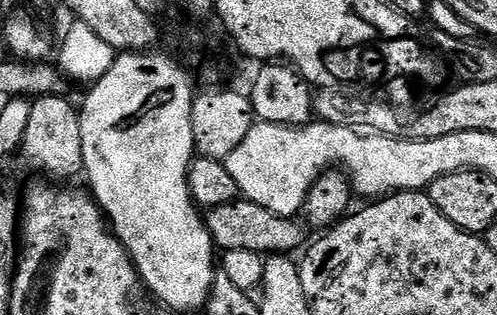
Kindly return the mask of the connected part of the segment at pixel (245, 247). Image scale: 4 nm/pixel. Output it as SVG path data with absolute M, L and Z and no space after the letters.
M237 199L222 207L207 210L206 224L212 244L220 251L254 251L265 255L292 255L306 245L306 229L299 220L279 217L277 213L258 207L258 203Z

